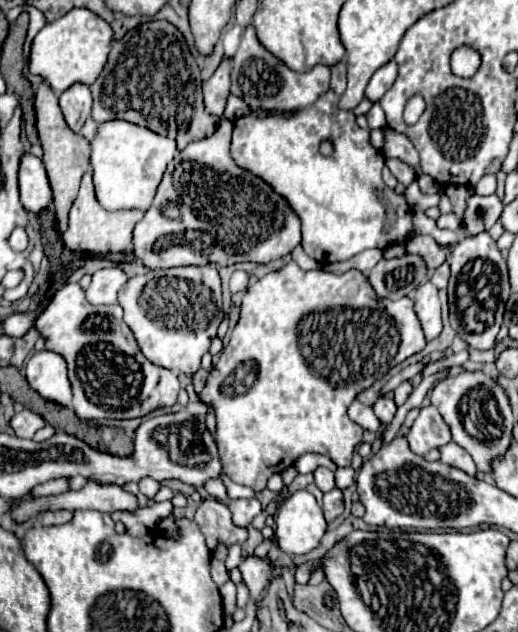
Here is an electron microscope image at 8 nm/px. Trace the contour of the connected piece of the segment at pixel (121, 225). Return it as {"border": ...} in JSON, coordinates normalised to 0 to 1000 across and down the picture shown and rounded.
{"border":[[[170,269],[158,282],[158,294],[151,304],[151,313],[139,323],[135,332],[135,358],[120,370],[120,380],[127,392],[135,396],[158,396],[158,399],[181,399],[181,402],[208,402],[208,399],[239,399],[255,389],[255,364],[263,351],[274,348],[270,332],[239,332],[239,335],[208,335],[201,332],[185,310],[181,310],[181,291],[178,291],[178,269]]]}

